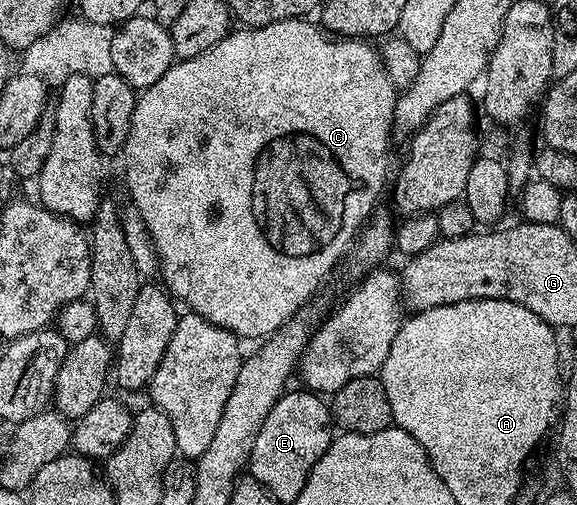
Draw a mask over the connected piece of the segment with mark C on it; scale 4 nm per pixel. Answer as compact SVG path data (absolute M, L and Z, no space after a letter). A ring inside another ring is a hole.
M299 18L272 22L259 28L239 27L204 54L178 60L158 81L152 82L152 86L141 89L134 102L124 149L126 188L134 203L131 204L133 211L142 217L142 226L154 244L161 283L175 301L183 300L189 311L239 338L270 336L281 324L307 307L310 295L325 282L326 275L337 266L346 247L348 252L360 229L379 207L378 199L382 196L386 171L390 168L390 136L399 93L385 70L379 49L362 38L339 38L310 22Z

